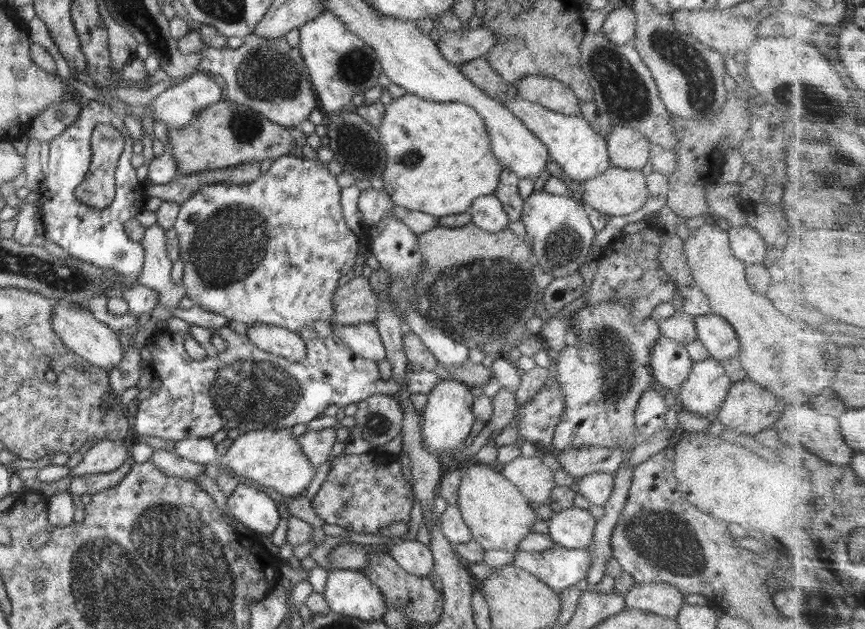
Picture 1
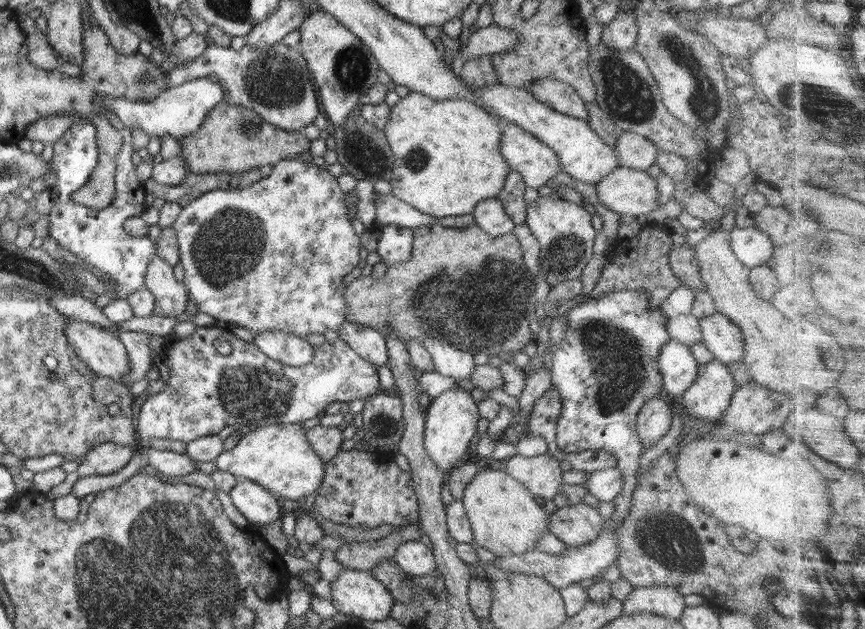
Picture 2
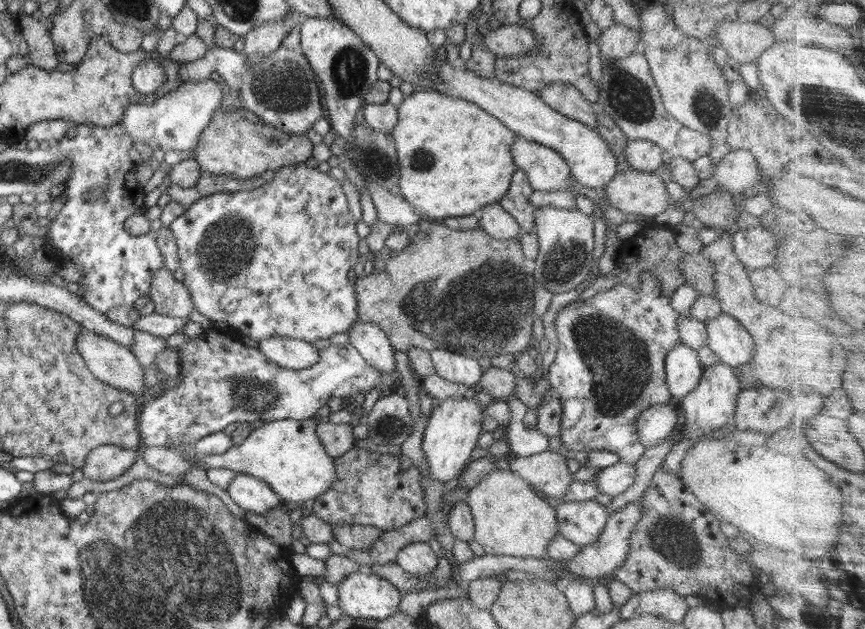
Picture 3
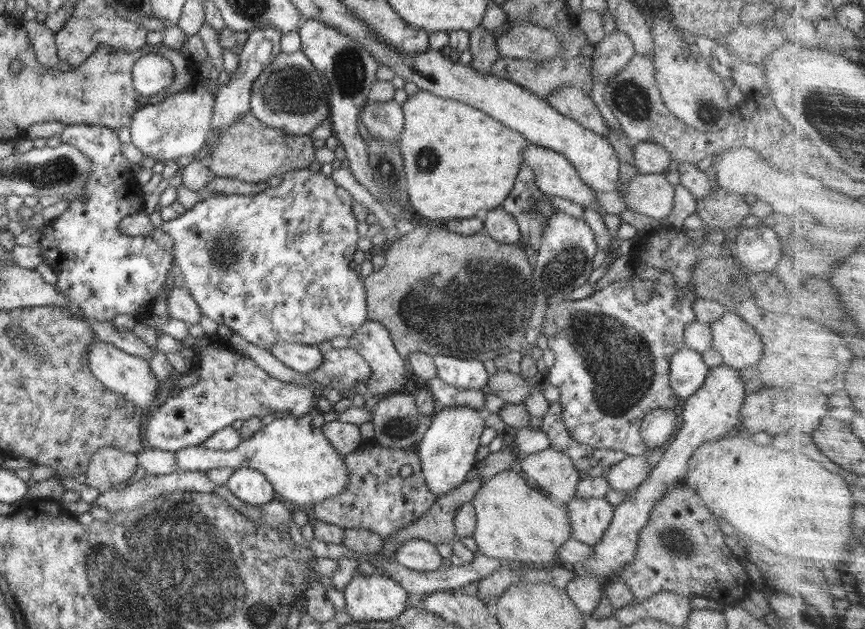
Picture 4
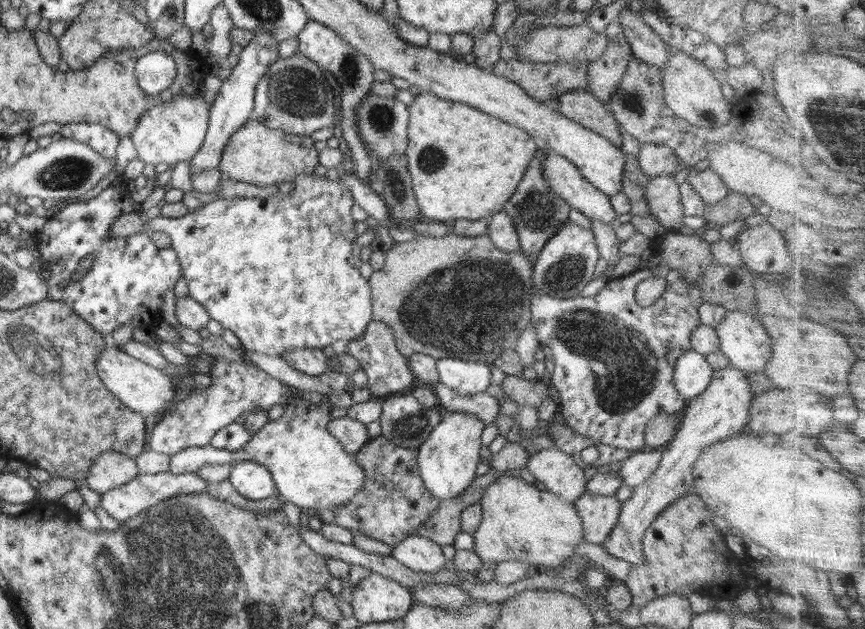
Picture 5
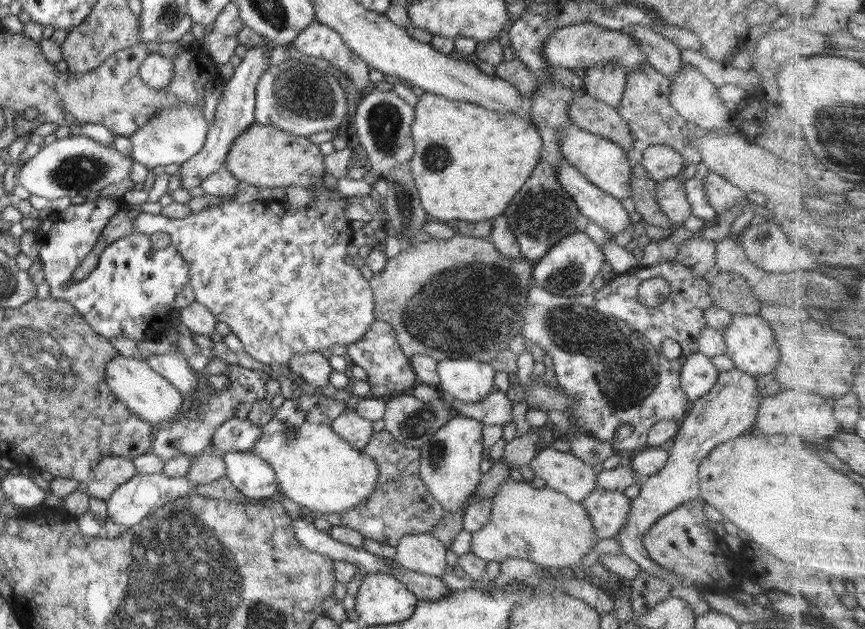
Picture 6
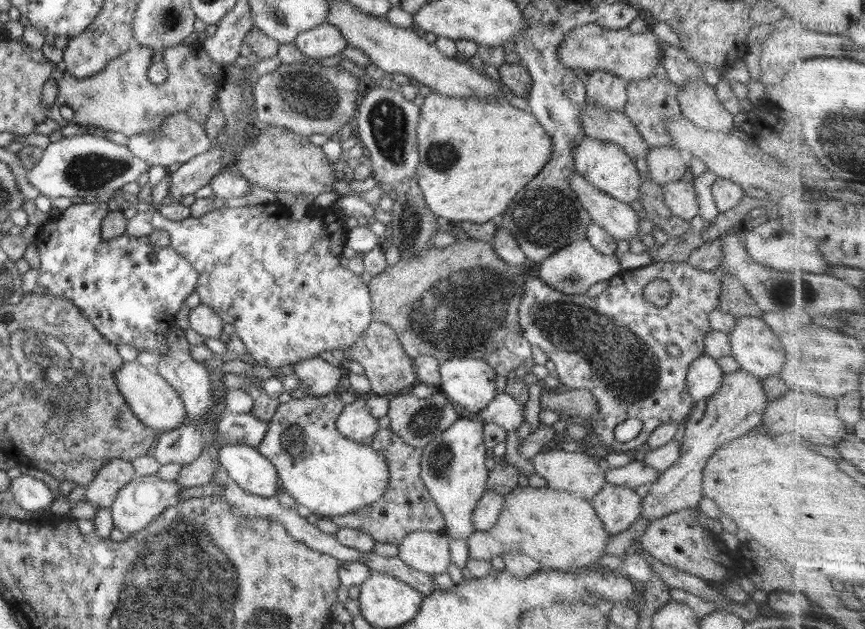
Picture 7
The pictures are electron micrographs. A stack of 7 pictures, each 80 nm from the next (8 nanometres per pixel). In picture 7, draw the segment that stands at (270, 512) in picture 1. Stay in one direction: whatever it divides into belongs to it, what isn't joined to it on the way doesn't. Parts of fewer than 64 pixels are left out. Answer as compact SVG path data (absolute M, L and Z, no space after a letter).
M245 444L218 446L219 464L246 492L271 497L280 489L276 467L256 447Z

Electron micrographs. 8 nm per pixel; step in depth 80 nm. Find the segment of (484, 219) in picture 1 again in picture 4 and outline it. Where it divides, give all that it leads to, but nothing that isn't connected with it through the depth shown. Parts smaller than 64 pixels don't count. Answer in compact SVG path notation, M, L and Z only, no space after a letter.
M500 207L487 212L482 232L499 243L508 243L516 246L523 245L516 220Z

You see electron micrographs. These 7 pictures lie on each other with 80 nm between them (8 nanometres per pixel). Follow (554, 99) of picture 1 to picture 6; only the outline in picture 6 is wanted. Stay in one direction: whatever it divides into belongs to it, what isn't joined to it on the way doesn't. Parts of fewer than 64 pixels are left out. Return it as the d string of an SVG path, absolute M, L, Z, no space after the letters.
M586 92L572 100L572 104L568 106L568 113L572 123L580 130L610 140L625 152L629 152L636 143L633 140L634 135L617 108L587 96Z

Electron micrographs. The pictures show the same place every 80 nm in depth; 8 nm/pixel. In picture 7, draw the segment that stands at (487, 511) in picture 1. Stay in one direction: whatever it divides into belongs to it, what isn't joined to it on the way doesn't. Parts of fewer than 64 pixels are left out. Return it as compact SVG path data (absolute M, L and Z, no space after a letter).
M527 485L518 486L505 495L502 510L492 528L487 531L476 531L466 541L468 556L472 560L490 561L494 557L503 557L507 553L518 552L534 558L544 571L550 569L571 571L579 567L598 567L600 557L606 555L604 550L606 544L613 535L603 528L603 522L590 500L570 492L554 490L548 486L533 488Z

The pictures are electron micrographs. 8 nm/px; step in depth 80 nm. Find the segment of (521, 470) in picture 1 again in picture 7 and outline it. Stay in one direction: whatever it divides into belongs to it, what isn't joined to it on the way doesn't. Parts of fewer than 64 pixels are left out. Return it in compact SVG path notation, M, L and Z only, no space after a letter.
M550 447L549 451L539 451L531 459L534 473L542 476L546 480L547 486L554 490L570 492L592 500L607 483L605 472L598 465L598 461L584 452L567 452L564 449Z

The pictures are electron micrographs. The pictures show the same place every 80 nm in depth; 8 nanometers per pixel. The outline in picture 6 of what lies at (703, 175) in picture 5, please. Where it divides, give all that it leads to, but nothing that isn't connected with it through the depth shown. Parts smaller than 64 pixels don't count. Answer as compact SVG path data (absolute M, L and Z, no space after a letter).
M708 173L703 180L708 202L717 211L722 213L734 204L745 198L745 192L730 184L723 176Z

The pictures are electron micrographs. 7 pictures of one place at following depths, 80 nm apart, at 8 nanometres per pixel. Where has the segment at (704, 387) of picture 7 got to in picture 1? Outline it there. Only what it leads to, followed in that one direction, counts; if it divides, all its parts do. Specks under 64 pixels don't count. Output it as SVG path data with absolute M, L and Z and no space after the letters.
M661 336L653 344L650 352L650 365L657 388L662 391L676 390L687 379L694 362L691 360L685 343Z

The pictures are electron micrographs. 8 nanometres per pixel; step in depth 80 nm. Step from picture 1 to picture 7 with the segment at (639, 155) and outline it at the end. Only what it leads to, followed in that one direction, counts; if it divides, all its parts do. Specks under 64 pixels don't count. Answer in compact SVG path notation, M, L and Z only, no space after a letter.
M650 147L646 156L651 180L657 186L667 182L680 181L687 166L681 160L680 152L674 147Z

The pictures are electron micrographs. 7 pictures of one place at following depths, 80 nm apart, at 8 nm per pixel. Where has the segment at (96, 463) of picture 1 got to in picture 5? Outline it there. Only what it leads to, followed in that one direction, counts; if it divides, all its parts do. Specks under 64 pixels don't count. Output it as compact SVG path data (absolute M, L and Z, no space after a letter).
M104 451L90 466L86 475L87 485L100 496L118 488L138 476L141 470L132 457L116 451Z

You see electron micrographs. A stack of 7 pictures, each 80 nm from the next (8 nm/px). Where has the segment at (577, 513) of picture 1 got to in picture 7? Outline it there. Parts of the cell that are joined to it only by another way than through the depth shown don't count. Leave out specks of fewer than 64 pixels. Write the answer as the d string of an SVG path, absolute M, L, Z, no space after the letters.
M606 483L590 500L610 534L628 529L641 516L641 498L633 488Z

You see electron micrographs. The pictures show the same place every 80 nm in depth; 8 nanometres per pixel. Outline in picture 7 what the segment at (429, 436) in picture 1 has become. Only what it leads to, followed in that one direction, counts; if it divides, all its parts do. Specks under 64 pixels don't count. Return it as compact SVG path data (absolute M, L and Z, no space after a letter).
M459 418L451 427L441 432L423 448L421 460L421 479L442 513L446 532L452 539L467 538L474 530L472 513L486 492L488 469L484 465L486 448L483 443L481 420Z

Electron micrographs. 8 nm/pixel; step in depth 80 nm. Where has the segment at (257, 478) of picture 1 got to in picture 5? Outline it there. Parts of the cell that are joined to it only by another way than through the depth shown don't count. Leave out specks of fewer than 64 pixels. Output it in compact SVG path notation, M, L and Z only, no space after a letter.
M296 395L284 406L284 413L280 418L268 421L260 430L253 433L252 438L237 451L225 451L214 448L209 444L203 447L190 447L178 451L170 457L169 470L172 474L196 473L207 464L238 464L240 460L252 460L261 464L270 471L277 495L283 500L292 502L296 506L306 508L309 511L315 509L330 509L341 507L361 491L365 472L357 463L353 453L346 452L341 442L328 432L327 424L332 420L330 408L334 407L328 403L312 403Z

